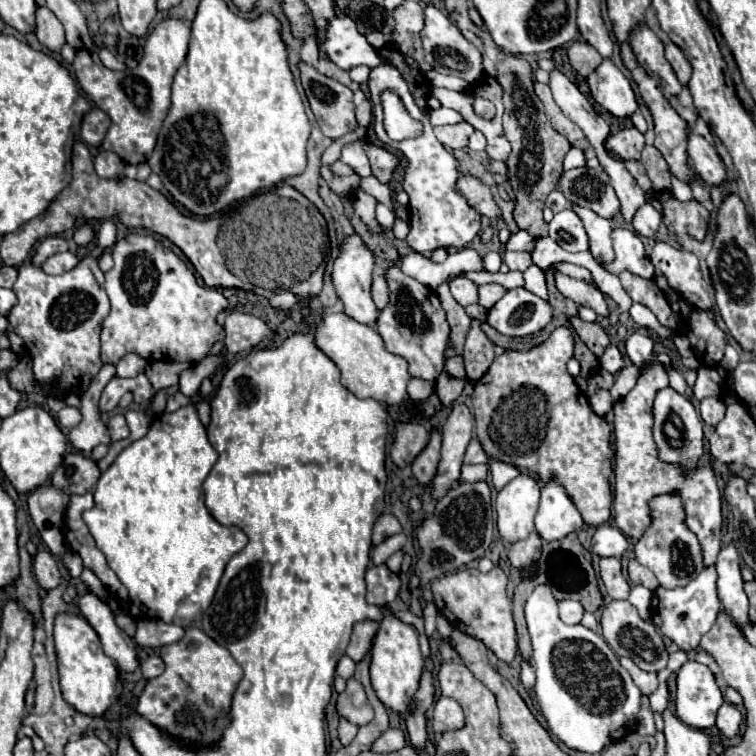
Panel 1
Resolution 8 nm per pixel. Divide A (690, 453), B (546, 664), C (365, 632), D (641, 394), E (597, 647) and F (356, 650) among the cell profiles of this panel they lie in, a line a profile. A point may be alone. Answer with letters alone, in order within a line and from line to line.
A
B E
C F
D

